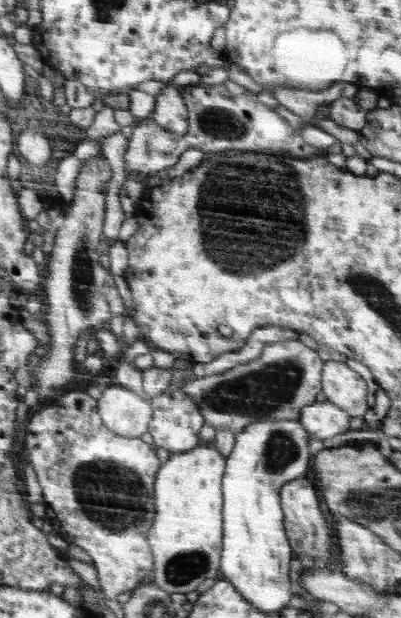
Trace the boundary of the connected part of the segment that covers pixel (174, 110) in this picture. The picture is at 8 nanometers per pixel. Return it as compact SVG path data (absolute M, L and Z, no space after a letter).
M168 85L155 97L156 105L150 115L154 124L166 128L174 135L186 134L189 129L186 123L186 107L180 97L180 87Z

